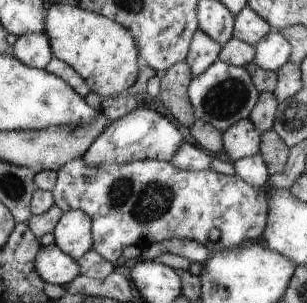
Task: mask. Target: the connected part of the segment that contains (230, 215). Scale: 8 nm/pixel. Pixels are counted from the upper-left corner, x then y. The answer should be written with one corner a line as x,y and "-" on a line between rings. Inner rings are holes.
77,158
56,172
56,182
51,193
54,204
64,212
81,210
93,218
93,248
111,263
119,259
129,245
144,250
150,244
173,238
198,241
211,253
255,243
260,241
269,216
267,195
239,176
221,175
213,170
180,170
171,162
163,160
146,159
96,168
87,166
82,158
-
211,229
219,229
221,232
217,241
209,240

